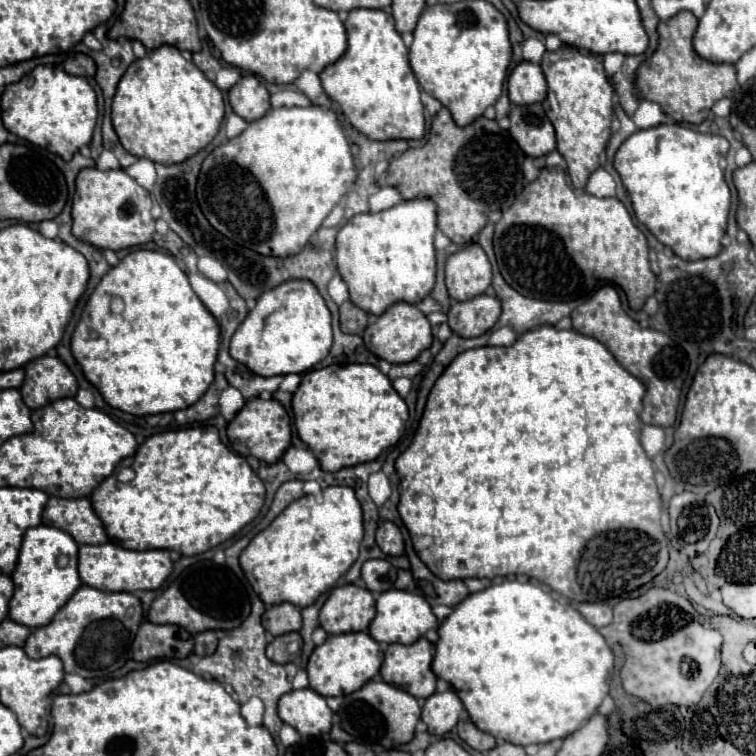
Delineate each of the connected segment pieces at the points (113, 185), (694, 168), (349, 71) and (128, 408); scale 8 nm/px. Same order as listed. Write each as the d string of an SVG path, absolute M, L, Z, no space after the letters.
M83 169L77 175L77 191L73 197L73 235L99 249L121 251L127 247L143 245L153 239L155 219L151 215L151 195L123 169L99 171Z
M657 125L633 133L623 141L615 155L615 169L621 175L625 189L631 195L637 219L667 247L685 261L715 257L721 251L721 237L725 235L727 215L731 207L731 191L725 183L721 161L727 155L729 141L719 135L705 135L683 125Z
M353 9L345 21L347 29L347 51L345 55L329 65L321 73L325 93L341 105L343 115L349 123L369 139L421 139L425 135L425 117L419 83L409 67L407 47L401 35L395 31L395 21L389 11L383 9Z
M131 251L127 257L123 257L119 261L119 265L111 267L111 271L101 279L101 283L97 285L97 289L93 291L93 295L89 297L85 311L83 311L83 319L77 323L73 339L71 339L71 351L73 357L77 359L77 363L83 367L85 377L99 387L99 393L103 395L103 399L111 405L117 407L125 413L131 415L155 415L155 413L167 413L167 411L177 411L177 409L187 409L189 405L197 403L201 399L201 395L207 391L207 387L213 383L215 371L213 365L217 361L217 351L219 351L219 323L217 319L209 313L209 309L201 303L201 299L195 295L195 291L189 285L189 279L185 275L185 271L181 271L181 267L177 265L175 257L167 251Z

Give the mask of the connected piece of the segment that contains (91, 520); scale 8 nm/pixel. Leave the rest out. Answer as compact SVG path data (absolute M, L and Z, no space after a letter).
M49 497L47 507L43 511L43 525L51 525L67 531L79 545L101 545L107 543L109 537L97 513L91 507L87 497L83 499L63 499Z

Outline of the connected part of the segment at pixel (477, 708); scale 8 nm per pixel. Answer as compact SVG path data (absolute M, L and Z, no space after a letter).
M501 581L479 593L471 593L453 609L437 631L439 641L433 659L435 675L455 689L471 721L495 739L521 747L563 739L593 717L609 693L607 679L615 667L615 657L603 635L587 623L577 609L561 605L535 583Z

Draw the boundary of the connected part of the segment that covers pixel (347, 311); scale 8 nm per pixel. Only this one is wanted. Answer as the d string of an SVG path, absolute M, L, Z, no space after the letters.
M345 301L339 307L339 315L341 315L341 331L343 333L353 333L353 335L361 335L367 327L367 313L359 307L355 307L351 301Z

